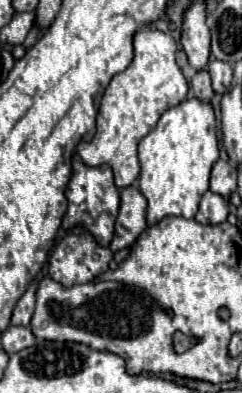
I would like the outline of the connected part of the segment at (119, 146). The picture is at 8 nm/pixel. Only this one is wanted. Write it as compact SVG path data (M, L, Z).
M154 29L138 31L134 35L134 61L126 71L112 77L102 95L94 139L76 147L76 153L88 167L108 165L118 189L130 187L140 175L140 163L136 157L138 141L156 127L166 109L180 105L188 97L188 81L176 63L176 51L178 45L172 35Z

